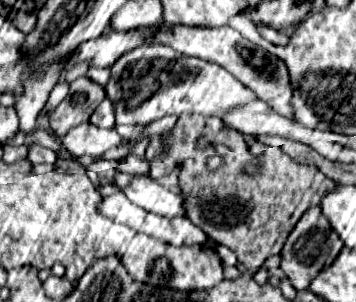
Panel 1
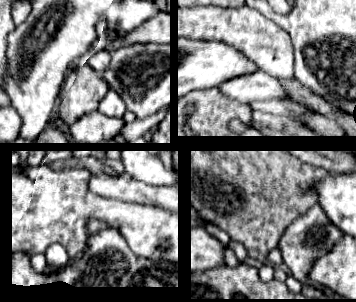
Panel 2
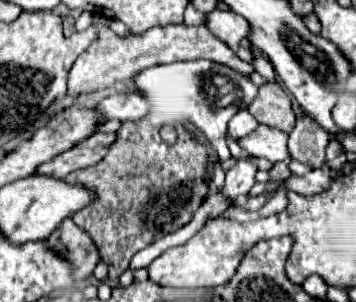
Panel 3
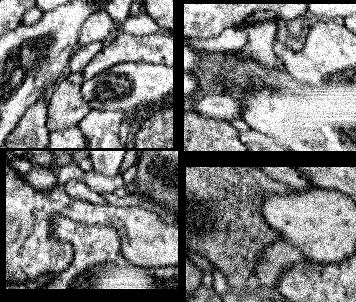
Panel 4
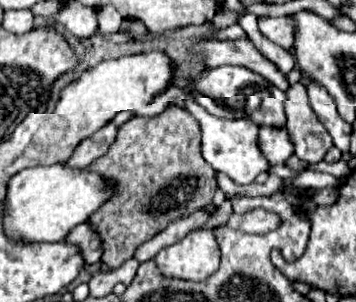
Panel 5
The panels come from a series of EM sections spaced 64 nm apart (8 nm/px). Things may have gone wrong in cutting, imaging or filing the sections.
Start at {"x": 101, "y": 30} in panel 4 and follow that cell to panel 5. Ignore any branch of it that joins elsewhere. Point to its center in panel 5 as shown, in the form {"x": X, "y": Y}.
{"x": 278, "y": 30}

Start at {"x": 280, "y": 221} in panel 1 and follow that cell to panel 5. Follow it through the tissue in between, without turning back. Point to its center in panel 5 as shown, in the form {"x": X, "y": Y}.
{"x": 156, "y": 163}

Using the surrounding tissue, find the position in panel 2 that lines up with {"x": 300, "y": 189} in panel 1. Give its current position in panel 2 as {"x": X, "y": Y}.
{"x": 304, "y": 181}

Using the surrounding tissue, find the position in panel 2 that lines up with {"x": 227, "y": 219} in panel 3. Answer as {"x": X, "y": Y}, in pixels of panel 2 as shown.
{"x": 143, "y": 192}

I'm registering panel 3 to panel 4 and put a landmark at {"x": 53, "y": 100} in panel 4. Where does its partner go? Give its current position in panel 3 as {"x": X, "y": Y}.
{"x": 288, "y": 100}

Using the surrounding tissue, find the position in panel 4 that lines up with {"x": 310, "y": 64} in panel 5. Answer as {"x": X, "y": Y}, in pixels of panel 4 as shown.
{"x": 51, "y": 62}

